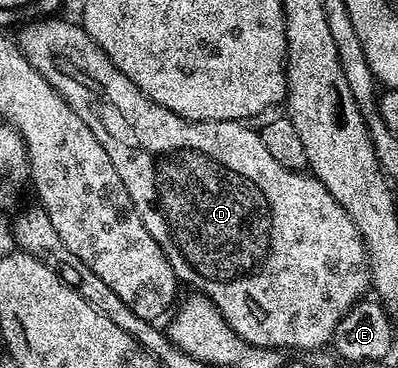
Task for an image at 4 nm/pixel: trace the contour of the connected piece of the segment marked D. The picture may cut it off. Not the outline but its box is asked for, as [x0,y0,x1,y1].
[16,18,370,352]

